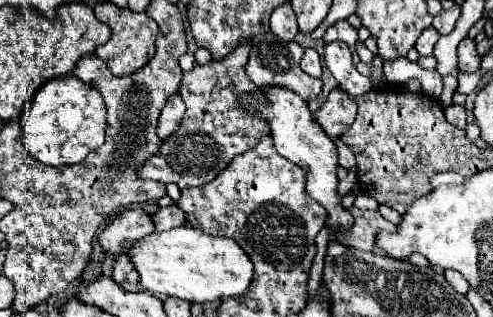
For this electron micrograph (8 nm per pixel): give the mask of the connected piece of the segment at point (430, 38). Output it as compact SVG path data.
M427 27L421 37L417 39L417 45L419 45L419 55L433 55L433 47L439 39L439 33L433 29L433 27Z

